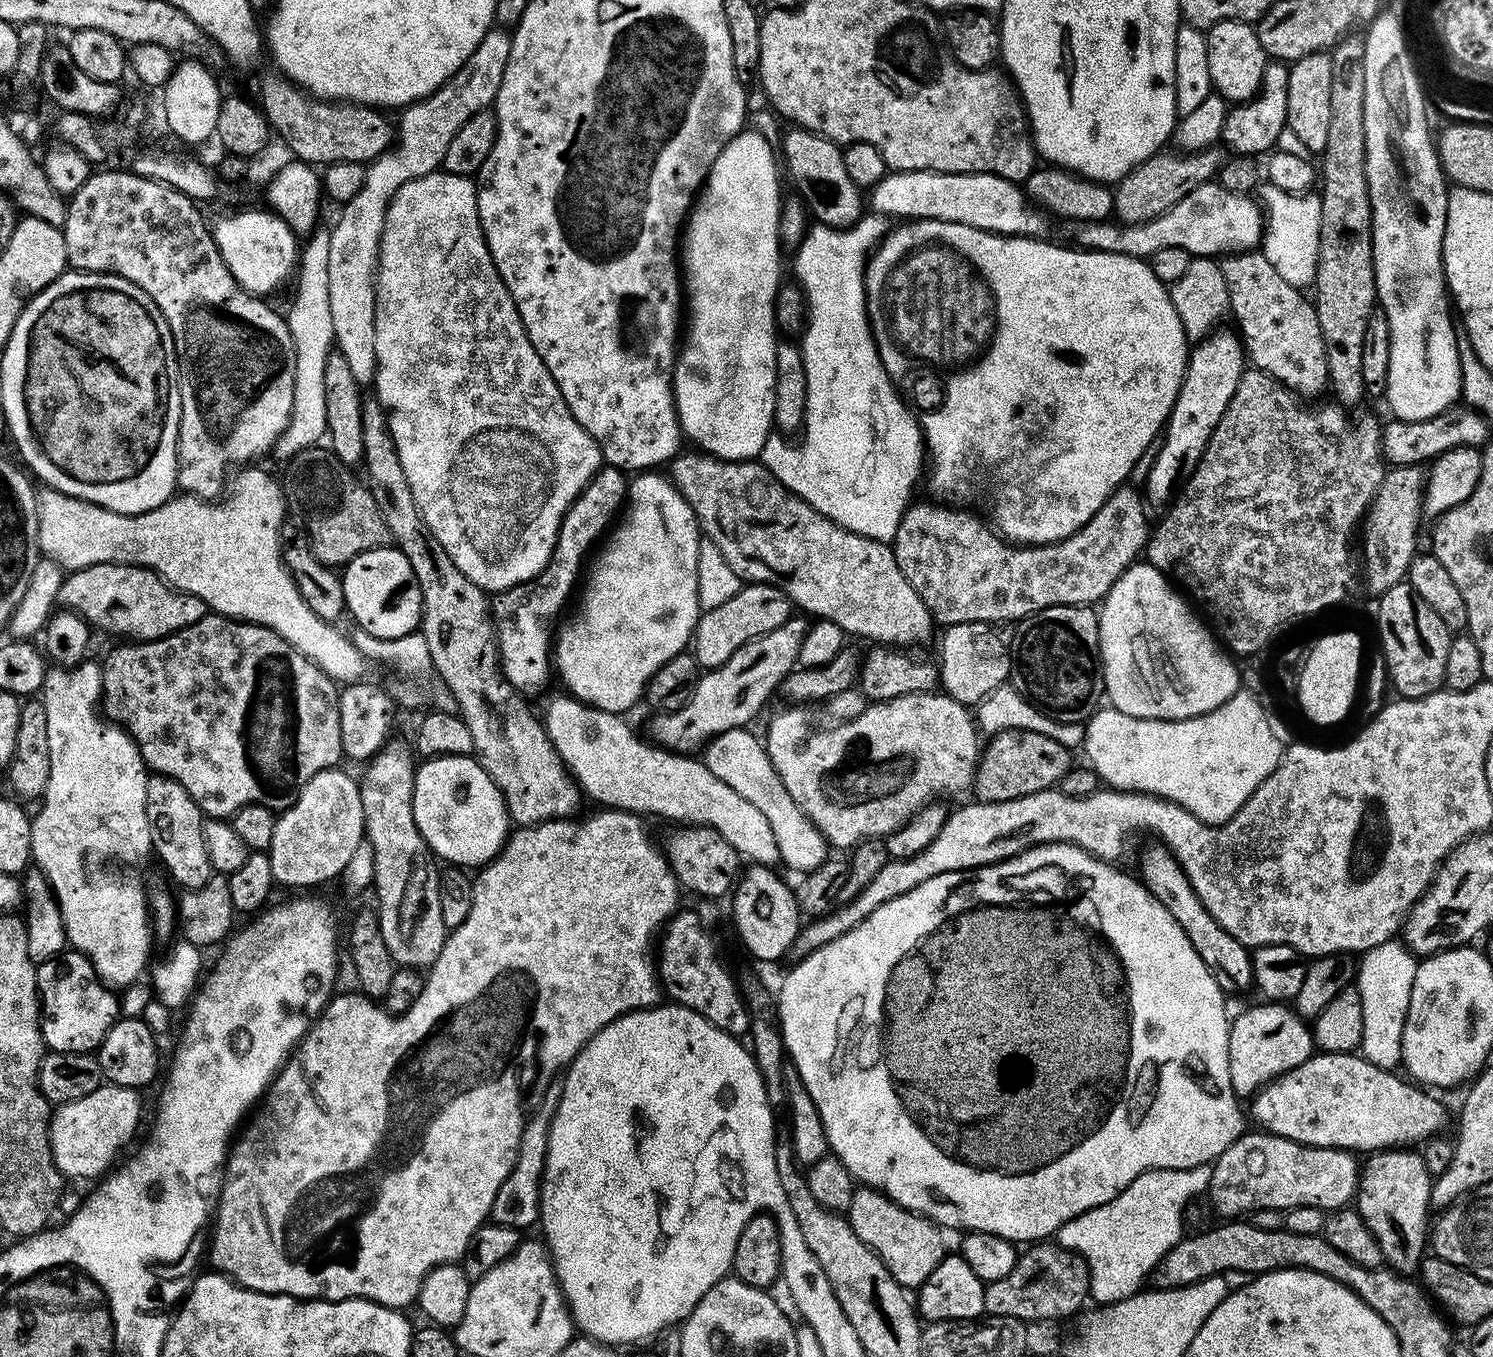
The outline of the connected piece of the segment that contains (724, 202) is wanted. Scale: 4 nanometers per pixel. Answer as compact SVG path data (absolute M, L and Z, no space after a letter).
M741 130L718 154L714 166L710 170L704 187L700 189L682 228L682 288L686 293L686 328L688 324L688 341L683 341L672 370L672 397L676 399L676 413L680 419L680 431L685 437L693 440L699 451L716 456L719 460L751 460L759 457L760 451L768 437L773 435L774 425L774 358L778 343L778 329L776 327L776 291L780 288L780 214L782 199L780 200L780 180L776 177L778 156L772 153L768 140L760 132Z

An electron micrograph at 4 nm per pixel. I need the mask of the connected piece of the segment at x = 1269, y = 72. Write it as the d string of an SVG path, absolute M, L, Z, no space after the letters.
M1270 62L1260 79L1260 90L1250 100L1229 107L1226 126L1222 126L1220 140L1229 153L1238 156L1259 157L1260 152L1268 154L1279 145L1282 130L1288 127L1286 114L1286 88L1289 65L1284 62Z

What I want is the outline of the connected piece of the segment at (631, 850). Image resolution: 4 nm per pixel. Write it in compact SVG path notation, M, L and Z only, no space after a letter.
M615 810L596 811L600 812L586 817L585 820L580 820L581 818L547 820L529 828L517 827L509 835L499 856L490 861L489 864L483 865L475 873L472 885L474 898L470 906L470 914L466 914L466 922L462 922L462 926L449 931L448 940L442 946L442 954L438 954L438 958L432 963L431 968L427 969L423 988L415 996L413 1005L404 1013L392 1015L373 997L363 995L356 990L346 993L345 996L333 995L332 999L328 1001L323 1012L320 1013L320 1017L313 1020L312 1027L308 1029L304 1039L296 1045L284 1067L276 1073L276 1077L269 1084L267 1092L262 1097L264 1109L256 1117L254 1117L255 1115L251 1117L251 1120L253 1119L252 1125L248 1129L245 1127L235 1137L234 1143L231 1145L222 1173L220 1202L214 1209L214 1227L210 1232L211 1267L215 1271L223 1272L225 1276L235 1280L241 1288L249 1288L255 1292L269 1292L275 1296L297 1296L299 1300L372 1300L376 1304L381 1304L387 1308L404 1310L407 1309L406 1306L411 1300L413 1303L419 1297L422 1282L426 1278L426 1274L430 1274L430 1270L434 1270L440 1264L454 1264L463 1261L464 1251L470 1246L470 1238L474 1238L474 1234L478 1229L491 1217L494 1198L498 1198L498 1189L501 1188L502 1182L506 1182L506 1178L518 1158L518 1150L524 1133L524 1122L530 1115L530 1109L539 1104L541 1096L546 1094L552 1079L561 1075L567 1069L575 1056L584 1048L584 1045L590 1042L590 1038L594 1038L594 1034L598 1034L598 1030L602 1030L619 1016L626 1015L627 1012L637 1012L640 1008L655 1008L662 1000L662 989L658 979L658 964L654 959L654 937L676 915L678 911L676 903L680 900L682 889L676 875L672 873L671 866L668 864L667 855L661 849L659 852L652 845L652 836L648 833L647 826L640 821L643 819L637 813L617 812Z

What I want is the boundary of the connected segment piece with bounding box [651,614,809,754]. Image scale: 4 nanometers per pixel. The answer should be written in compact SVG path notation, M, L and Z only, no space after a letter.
M792 614L782 626L778 626L778 630L774 630L770 634L756 636L750 642L746 642L746 646L738 646L738 650L734 650L734 654L730 654L730 658L726 658L726 662L722 662L722 666L705 671L699 677L696 685L693 686L693 692L690 694L689 700L680 709L675 712L660 710L655 713L656 717L652 720L653 737L651 736L651 739L659 747L681 754L688 754L696 750L692 748L698 747L697 749L699 749L724 731L751 725L751 720L763 710L764 703L775 692L777 695L778 689L783 685L785 678L797 667L802 638L808 633L808 625L809 621L803 615Z

